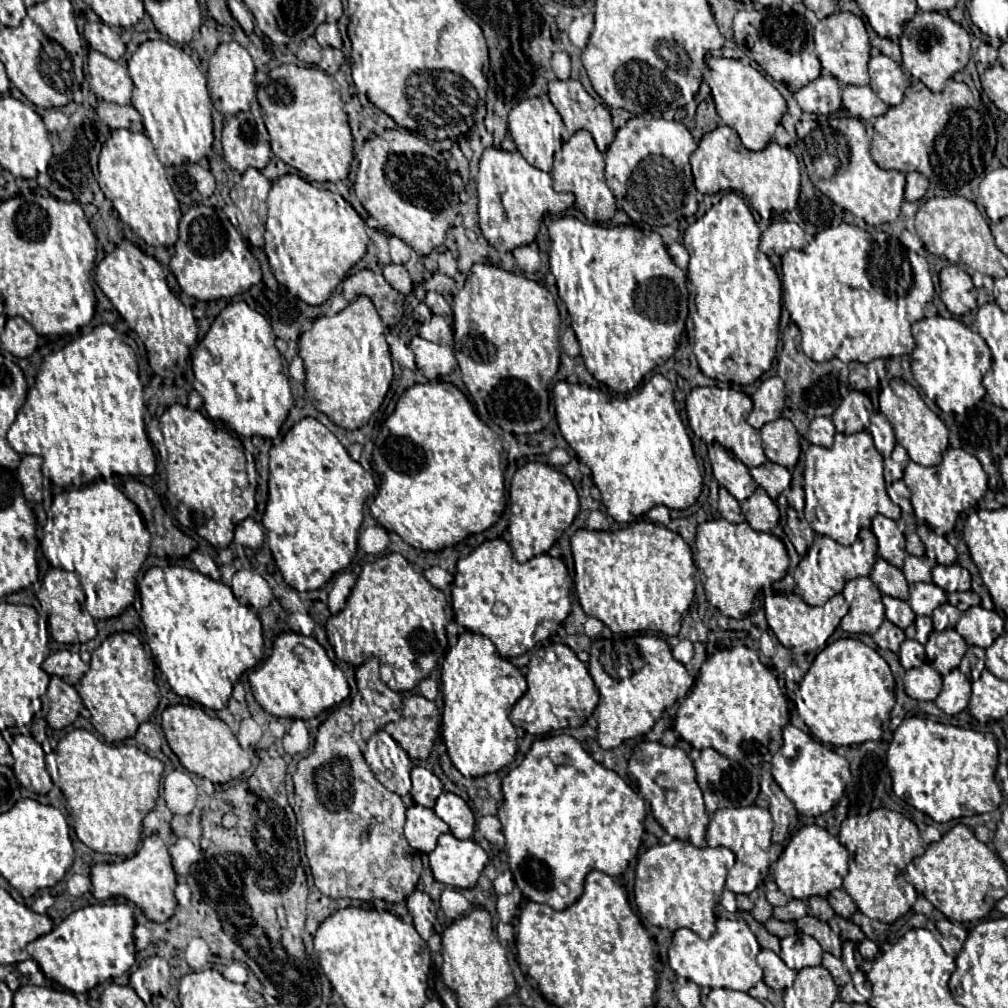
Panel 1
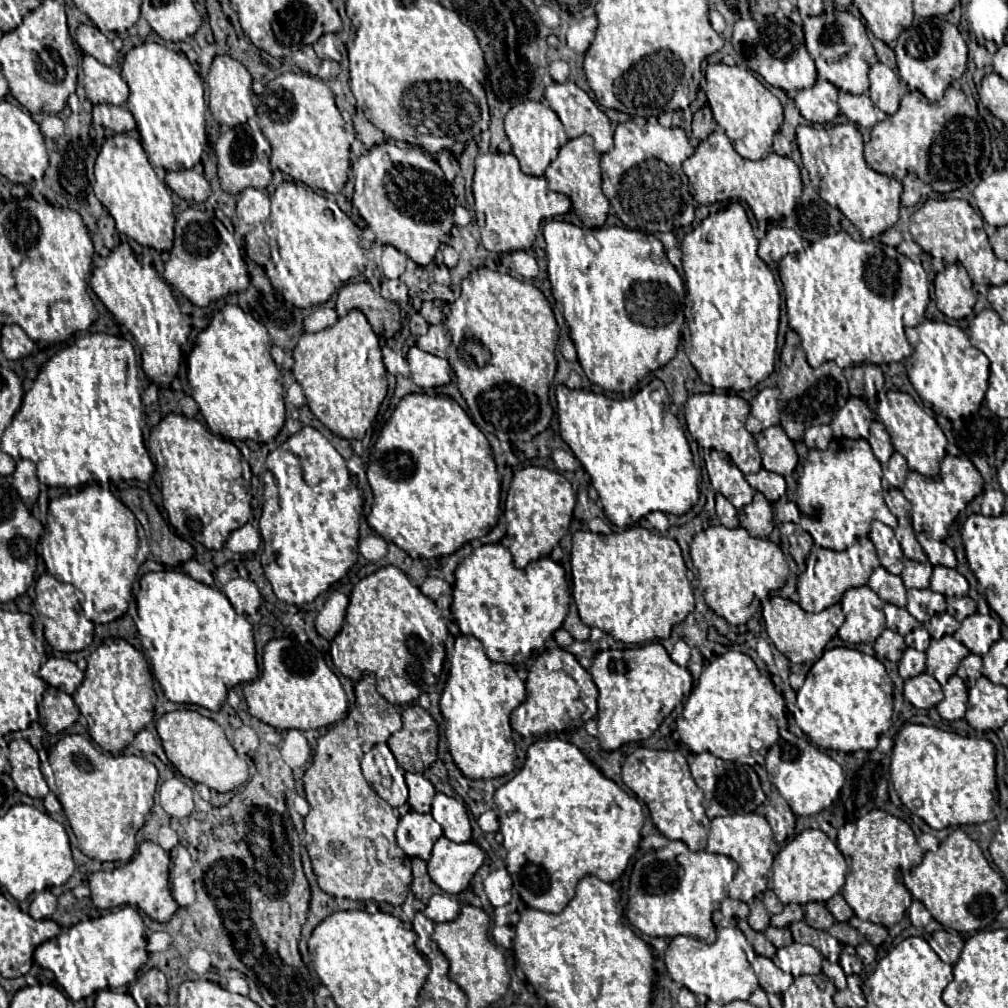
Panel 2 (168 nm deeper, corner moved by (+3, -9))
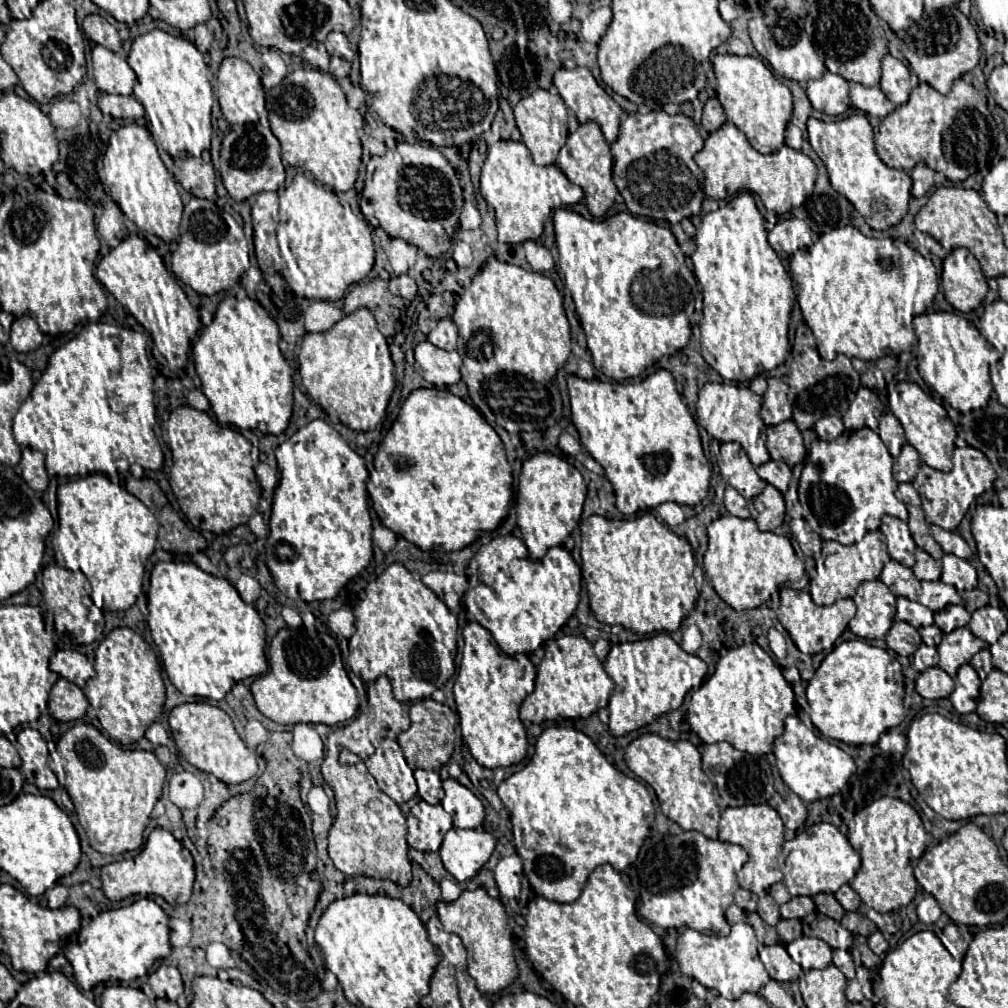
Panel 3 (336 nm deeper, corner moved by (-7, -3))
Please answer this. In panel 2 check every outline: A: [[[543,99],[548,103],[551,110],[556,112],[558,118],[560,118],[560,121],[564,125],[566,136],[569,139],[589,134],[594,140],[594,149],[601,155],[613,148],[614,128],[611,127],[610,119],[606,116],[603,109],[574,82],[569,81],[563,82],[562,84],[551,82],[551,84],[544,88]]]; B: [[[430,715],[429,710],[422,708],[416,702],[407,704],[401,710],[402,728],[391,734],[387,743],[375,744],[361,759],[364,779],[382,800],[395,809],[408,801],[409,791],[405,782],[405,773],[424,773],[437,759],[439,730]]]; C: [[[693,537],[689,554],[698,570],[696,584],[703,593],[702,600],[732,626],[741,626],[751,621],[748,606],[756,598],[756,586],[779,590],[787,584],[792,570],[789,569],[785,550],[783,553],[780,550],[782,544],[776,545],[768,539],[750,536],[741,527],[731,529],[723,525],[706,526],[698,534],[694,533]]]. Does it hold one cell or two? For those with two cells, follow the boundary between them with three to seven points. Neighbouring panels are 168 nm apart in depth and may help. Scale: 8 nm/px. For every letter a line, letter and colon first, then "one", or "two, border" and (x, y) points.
A: one
B: two, border (387, 742), (396, 762), (405, 772)
C: one

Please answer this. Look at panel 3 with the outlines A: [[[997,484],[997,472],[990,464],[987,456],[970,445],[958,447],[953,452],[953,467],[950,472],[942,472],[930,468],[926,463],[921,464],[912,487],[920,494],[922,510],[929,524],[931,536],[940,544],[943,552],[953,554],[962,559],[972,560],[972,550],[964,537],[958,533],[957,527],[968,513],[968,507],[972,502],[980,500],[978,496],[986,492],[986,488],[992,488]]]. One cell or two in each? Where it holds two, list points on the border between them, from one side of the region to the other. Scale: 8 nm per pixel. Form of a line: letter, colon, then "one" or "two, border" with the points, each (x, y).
A: two, border (929, 525), (935, 524), (955, 531)

